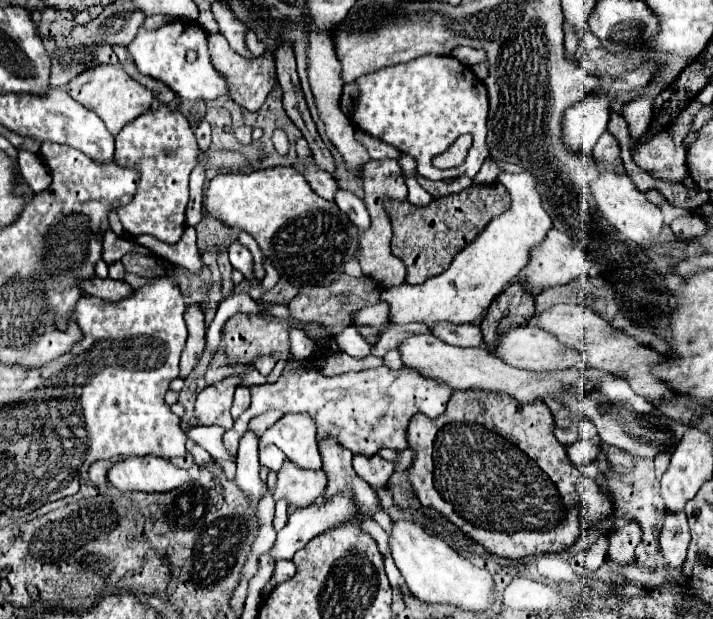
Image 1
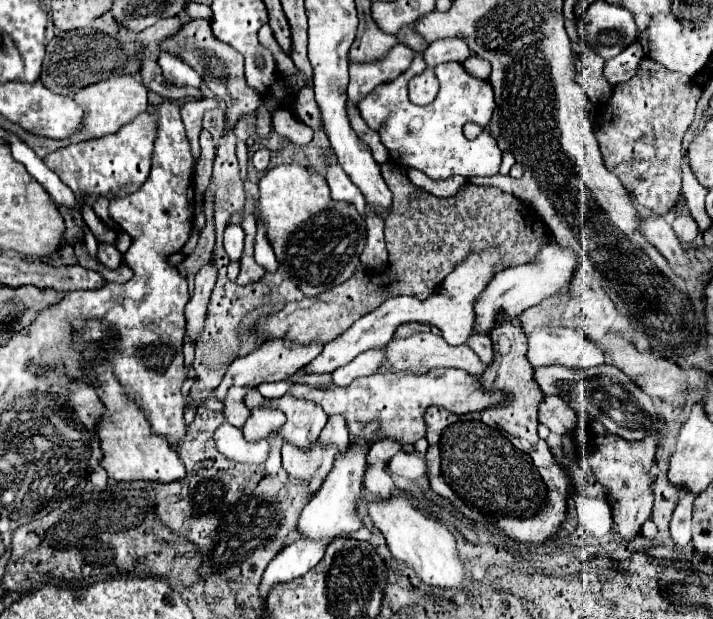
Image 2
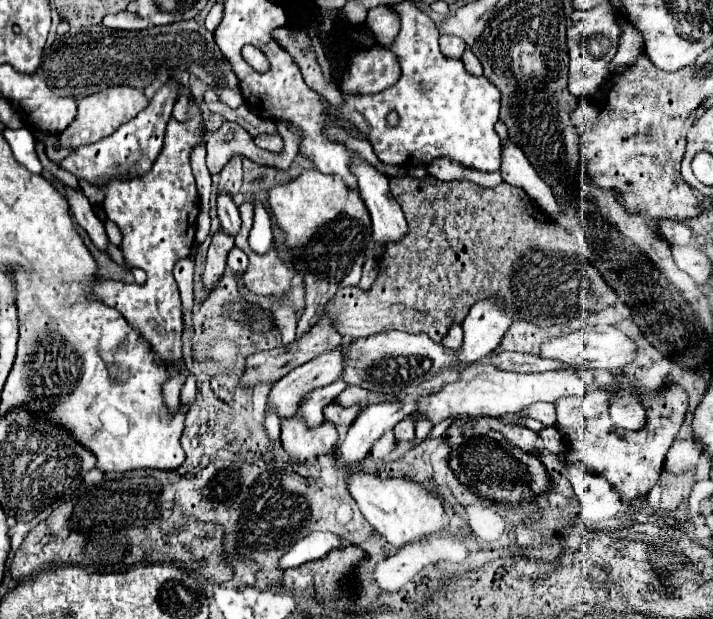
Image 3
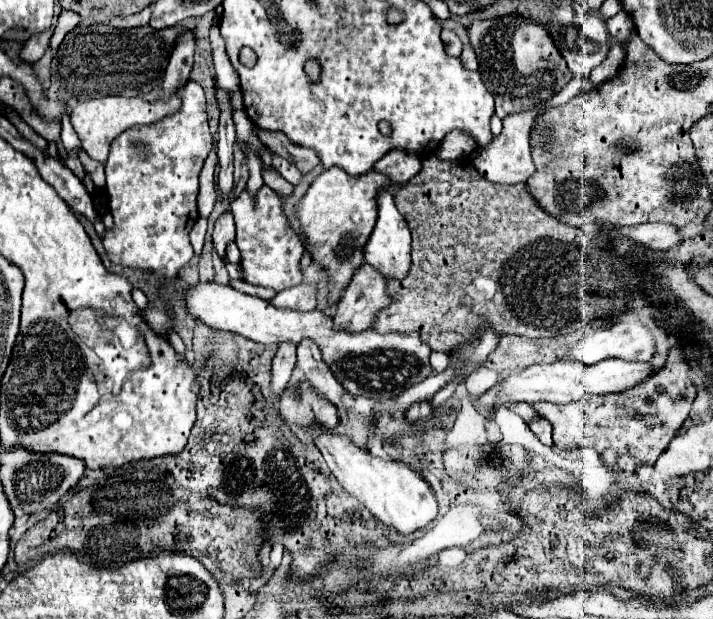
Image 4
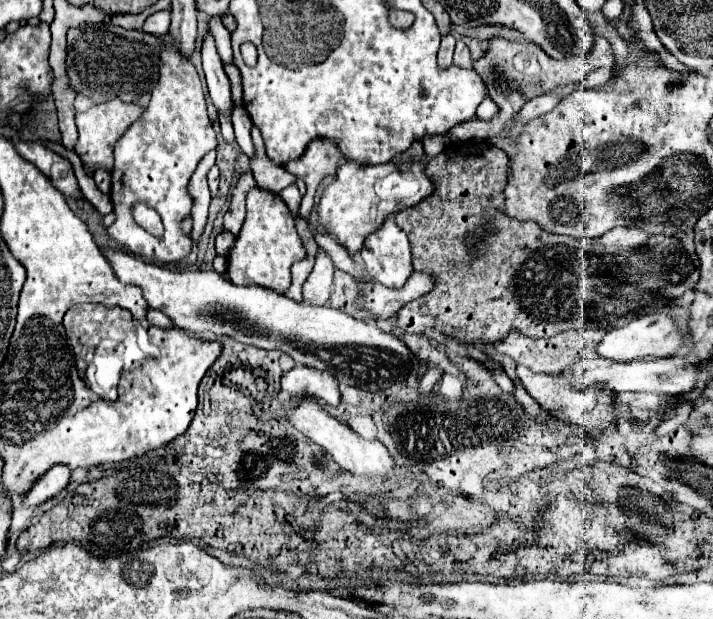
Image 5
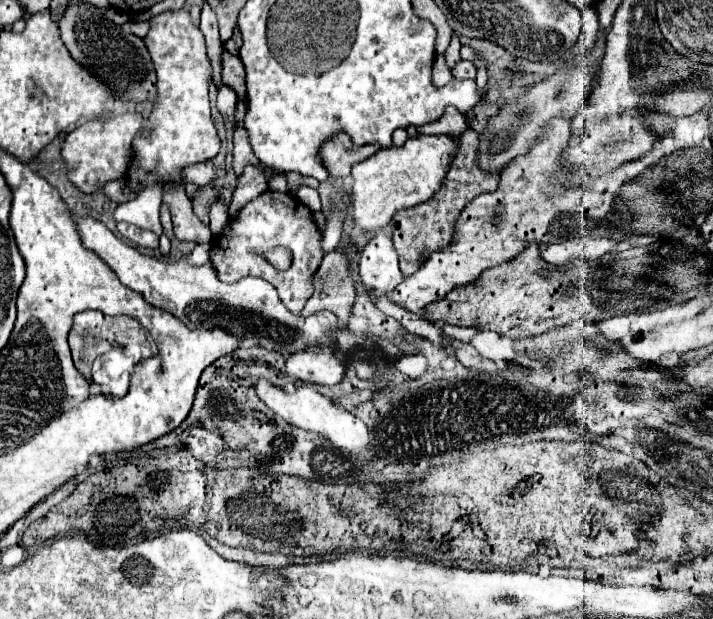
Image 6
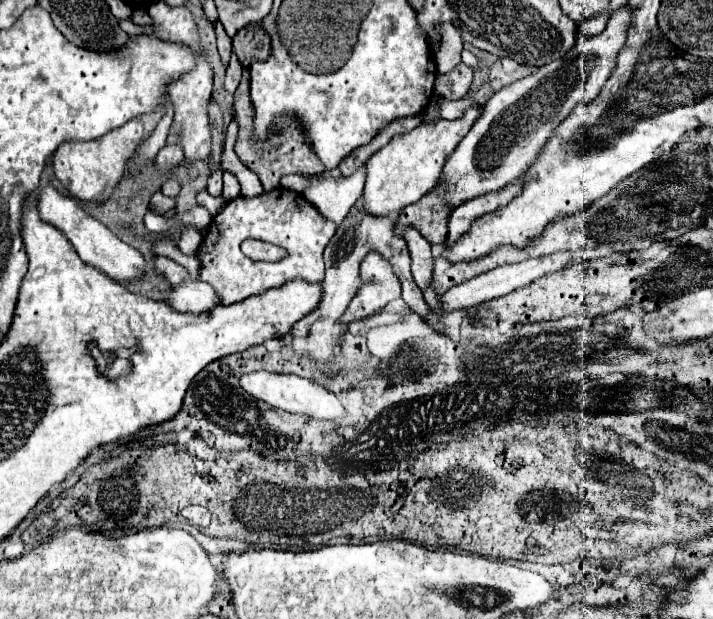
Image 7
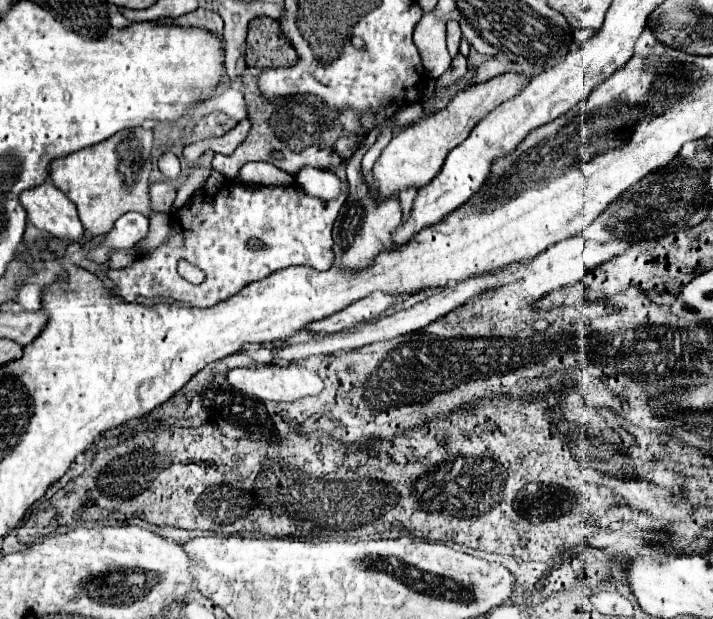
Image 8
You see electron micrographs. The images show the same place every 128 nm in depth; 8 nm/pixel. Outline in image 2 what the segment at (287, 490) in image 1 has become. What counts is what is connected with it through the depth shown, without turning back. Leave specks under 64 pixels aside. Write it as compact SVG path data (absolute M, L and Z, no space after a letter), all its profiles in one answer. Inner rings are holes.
M286 442L282 446L282 466L290 480L306 480L310 484L318 484L332 470L336 452L338 450L334 446L320 446L320 442L314 444L314 448L308 452L298 450Z

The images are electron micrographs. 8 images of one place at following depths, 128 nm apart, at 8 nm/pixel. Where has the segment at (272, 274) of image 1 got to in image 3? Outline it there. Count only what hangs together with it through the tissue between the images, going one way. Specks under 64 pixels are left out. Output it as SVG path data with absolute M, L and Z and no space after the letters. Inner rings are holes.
M254 200L254 226L250 230L250 248L264 256L272 250L272 222L266 208Z

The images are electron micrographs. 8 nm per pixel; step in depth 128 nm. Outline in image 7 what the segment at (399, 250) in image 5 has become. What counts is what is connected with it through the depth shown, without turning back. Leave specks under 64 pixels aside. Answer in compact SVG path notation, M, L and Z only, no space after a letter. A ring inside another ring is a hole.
M368 252L360 264L360 278L362 286L358 294L352 298L348 310L344 312L342 320L352 322L356 318L374 314L382 310L388 302L396 300L402 292L400 280L394 274L390 260L380 256L380 252Z

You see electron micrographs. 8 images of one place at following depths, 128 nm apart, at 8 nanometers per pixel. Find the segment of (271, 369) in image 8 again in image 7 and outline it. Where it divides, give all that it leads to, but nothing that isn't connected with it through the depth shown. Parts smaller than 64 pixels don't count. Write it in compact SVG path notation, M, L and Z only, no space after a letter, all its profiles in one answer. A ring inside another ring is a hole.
M250 372L250 374L242 374L240 376L240 386L250 392L252 396L256 396L258 400L268 402L272 408L278 410L286 410L286 412L296 412L296 414L304 414L308 418L316 418L316 420L332 420L332 422L340 422L346 418L346 410L340 404L340 400L326 390L324 386L300 378L300 376L284 376L284 374L270 374L270 372Z

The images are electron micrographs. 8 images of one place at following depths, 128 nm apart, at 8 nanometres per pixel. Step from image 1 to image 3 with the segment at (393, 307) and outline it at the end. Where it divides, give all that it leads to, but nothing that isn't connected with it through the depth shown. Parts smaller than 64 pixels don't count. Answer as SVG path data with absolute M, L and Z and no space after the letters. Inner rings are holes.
M452 324L448 330L448 336L442 340L442 344L446 344L452 350L458 350L462 344L462 324ZM342 342L338 348L328 350L328 352L320 354L320 356L316 356L314 360L310 360L310 362L306 362L306 364L294 368L288 376L284 376L284 378L280 378L276 384L272 384L272 390L270 390L270 394L268 394L268 408L274 408L280 418L292 418L292 416L296 414L298 406L300 406L300 400L302 400L310 390L314 390L316 386L330 384L330 382L334 382L336 378L342 376L342 372L344 372L344 352L350 348L350 344L352 344L352 342Z

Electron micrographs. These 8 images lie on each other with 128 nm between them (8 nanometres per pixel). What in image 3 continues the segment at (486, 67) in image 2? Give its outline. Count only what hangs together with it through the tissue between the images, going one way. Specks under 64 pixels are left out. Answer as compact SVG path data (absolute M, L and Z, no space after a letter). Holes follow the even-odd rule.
M466 50L466 52L464 52L462 62L464 62L464 66L466 66L468 74L472 74L472 76L482 76L482 64L478 62L478 58L476 58L470 50Z

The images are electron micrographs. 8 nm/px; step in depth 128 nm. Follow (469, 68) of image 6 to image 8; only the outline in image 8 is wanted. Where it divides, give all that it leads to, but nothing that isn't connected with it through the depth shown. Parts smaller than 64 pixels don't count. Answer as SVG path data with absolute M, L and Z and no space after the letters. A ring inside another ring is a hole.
M459 53L456 58L452 60L451 66L446 70L437 80L437 85L446 88L456 84L460 78L466 76L468 71L467 58Z

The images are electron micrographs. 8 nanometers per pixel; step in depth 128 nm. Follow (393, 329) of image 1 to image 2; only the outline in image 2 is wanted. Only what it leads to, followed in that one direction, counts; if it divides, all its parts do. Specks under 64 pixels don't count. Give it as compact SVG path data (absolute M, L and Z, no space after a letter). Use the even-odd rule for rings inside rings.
M402 324L394 336L412 336L412 334L418 334L418 332L432 332L432 334L438 334L438 328L434 326L424 326L424 324Z

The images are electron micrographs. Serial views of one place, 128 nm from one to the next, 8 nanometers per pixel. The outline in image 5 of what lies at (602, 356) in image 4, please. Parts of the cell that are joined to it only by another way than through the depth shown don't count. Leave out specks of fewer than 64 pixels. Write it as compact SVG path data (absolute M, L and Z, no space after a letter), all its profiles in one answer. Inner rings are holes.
M646 314L634 318L622 328L610 330L602 342L596 346L596 352L610 360L636 360L636 358L662 358L670 356L672 350L680 346L680 332L676 332L674 322L666 314Z

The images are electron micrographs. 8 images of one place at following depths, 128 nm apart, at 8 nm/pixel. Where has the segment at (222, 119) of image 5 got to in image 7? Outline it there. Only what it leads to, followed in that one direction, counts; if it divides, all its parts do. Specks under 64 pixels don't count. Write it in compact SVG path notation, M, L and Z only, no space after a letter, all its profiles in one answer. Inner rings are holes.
M236 56L230 58L230 64L228 64L228 70L226 70L226 82L224 82L224 90L228 94L234 94L236 88L238 88L238 82L242 78L242 66L240 62L236 60Z

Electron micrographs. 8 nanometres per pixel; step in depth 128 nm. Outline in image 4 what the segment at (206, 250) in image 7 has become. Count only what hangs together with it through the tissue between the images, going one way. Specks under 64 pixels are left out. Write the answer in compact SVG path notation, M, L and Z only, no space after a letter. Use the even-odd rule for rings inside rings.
M262 186L254 202L246 192L242 192L236 200L230 202L230 212L236 220L236 246L242 252L240 268L244 282L272 288L276 292L302 284L300 260L304 256L304 244L288 226L278 194L272 188Z

